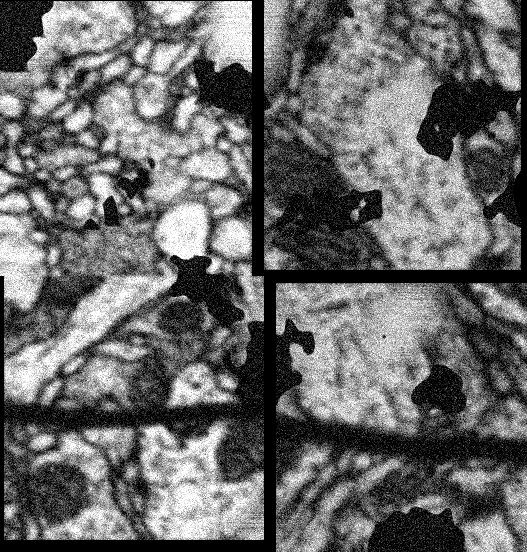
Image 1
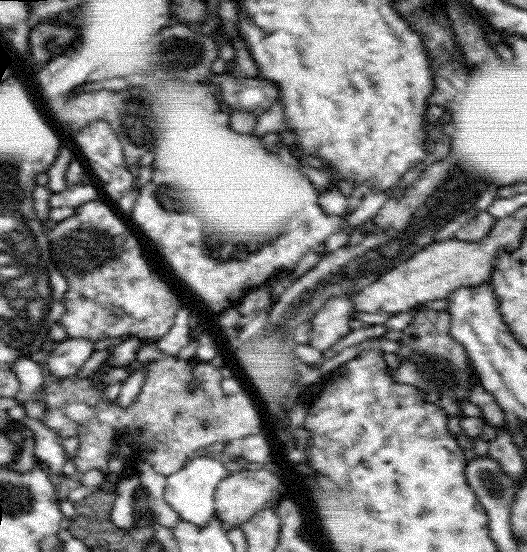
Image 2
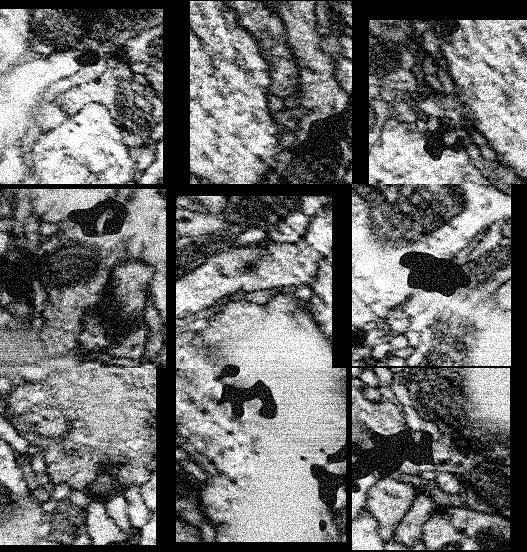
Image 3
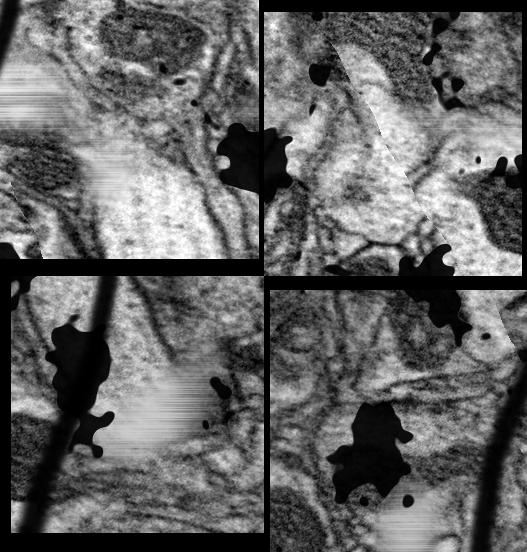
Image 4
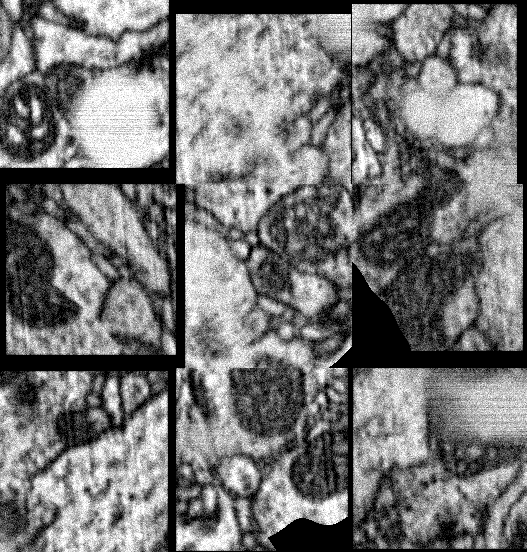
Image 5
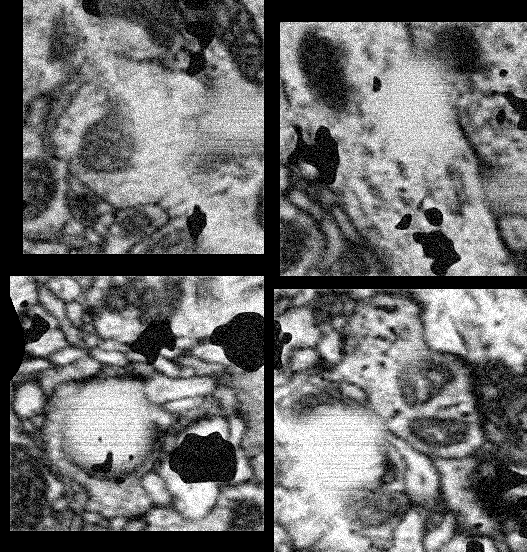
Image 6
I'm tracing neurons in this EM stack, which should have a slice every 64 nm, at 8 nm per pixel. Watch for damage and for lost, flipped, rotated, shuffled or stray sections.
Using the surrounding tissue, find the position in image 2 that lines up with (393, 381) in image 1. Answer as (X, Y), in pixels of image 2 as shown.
(389, 86)

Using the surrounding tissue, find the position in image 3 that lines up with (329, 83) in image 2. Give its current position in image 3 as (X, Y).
(521, 94)

